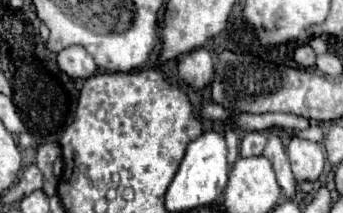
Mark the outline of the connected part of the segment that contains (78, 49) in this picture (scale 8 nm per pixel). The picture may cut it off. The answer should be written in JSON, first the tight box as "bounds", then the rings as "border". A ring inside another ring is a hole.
{"bounds":[57,46,97,78],"border":[[[69,46],[59,52],[57,64],[71,78],[89,78],[97,72],[97,64],[83,46]]]}

